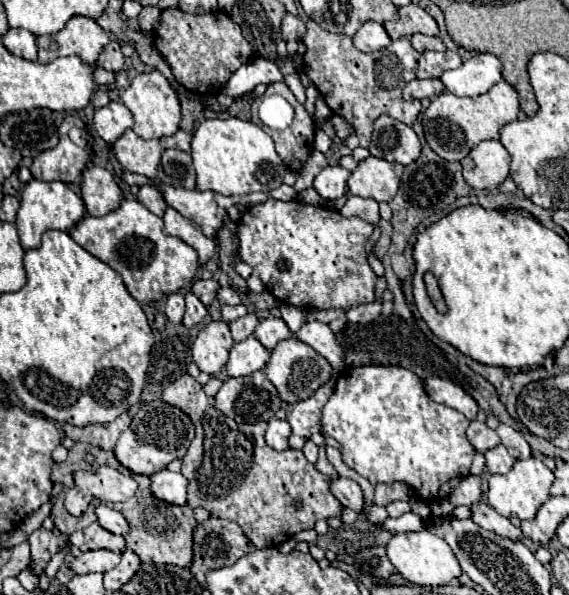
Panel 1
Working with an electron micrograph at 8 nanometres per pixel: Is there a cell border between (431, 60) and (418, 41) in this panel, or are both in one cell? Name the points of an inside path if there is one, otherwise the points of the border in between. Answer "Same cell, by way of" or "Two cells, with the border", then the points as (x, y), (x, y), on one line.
Two cells, with the border (421, 54), (424, 51), (429, 50), (437, 52), (445, 52), (447, 50)

